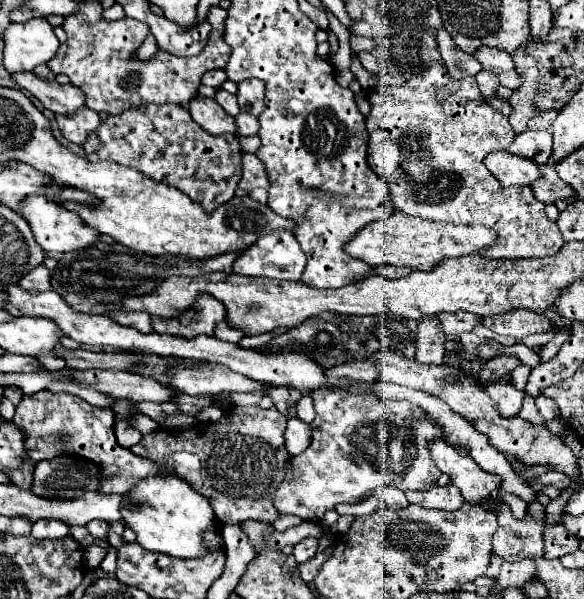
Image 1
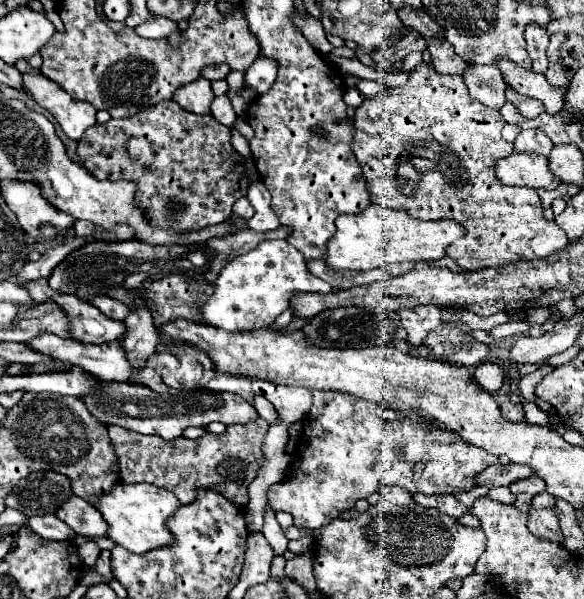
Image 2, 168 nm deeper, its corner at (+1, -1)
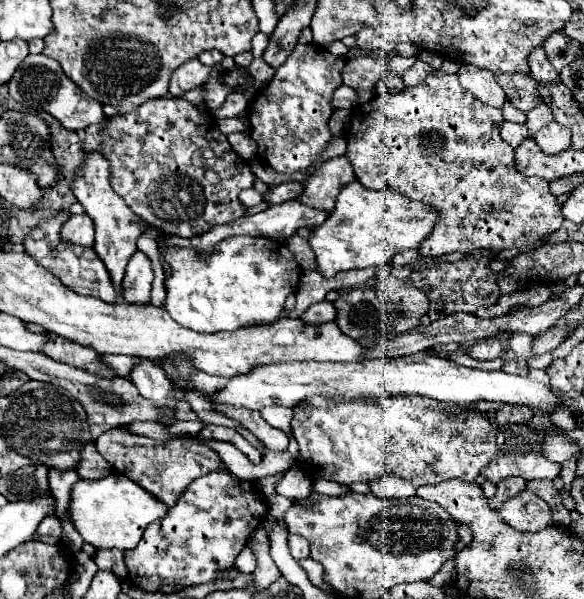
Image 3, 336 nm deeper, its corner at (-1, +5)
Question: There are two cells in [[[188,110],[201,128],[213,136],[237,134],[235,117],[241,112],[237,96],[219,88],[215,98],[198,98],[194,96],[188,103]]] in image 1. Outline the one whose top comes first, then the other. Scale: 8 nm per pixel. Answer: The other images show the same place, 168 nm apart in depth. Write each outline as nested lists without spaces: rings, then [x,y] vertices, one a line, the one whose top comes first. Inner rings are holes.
[[[219,88],[217,94],[215,94],[215,101],[219,102],[222,109],[225,110],[225,113],[230,117],[237,117],[241,108],[238,105],[237,96],[225,91],[224,88]]]
[[[196,95],[191,98],[187,106],[193,121],[211,135],[237,134],[235,119],[225,113],[215,98],[199,99]]]

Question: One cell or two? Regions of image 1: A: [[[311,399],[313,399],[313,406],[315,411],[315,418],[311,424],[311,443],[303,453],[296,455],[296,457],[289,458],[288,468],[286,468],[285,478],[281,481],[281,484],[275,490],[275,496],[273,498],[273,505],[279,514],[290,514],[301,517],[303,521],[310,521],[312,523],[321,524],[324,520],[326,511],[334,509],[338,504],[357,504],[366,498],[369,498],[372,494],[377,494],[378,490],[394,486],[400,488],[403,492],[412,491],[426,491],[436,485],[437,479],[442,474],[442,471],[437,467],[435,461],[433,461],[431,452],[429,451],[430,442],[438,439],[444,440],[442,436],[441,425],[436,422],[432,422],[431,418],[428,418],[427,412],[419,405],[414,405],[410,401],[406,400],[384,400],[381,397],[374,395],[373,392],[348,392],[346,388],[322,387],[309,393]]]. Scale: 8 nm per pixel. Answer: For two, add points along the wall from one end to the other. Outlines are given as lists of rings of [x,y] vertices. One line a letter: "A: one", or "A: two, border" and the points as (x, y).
A: one

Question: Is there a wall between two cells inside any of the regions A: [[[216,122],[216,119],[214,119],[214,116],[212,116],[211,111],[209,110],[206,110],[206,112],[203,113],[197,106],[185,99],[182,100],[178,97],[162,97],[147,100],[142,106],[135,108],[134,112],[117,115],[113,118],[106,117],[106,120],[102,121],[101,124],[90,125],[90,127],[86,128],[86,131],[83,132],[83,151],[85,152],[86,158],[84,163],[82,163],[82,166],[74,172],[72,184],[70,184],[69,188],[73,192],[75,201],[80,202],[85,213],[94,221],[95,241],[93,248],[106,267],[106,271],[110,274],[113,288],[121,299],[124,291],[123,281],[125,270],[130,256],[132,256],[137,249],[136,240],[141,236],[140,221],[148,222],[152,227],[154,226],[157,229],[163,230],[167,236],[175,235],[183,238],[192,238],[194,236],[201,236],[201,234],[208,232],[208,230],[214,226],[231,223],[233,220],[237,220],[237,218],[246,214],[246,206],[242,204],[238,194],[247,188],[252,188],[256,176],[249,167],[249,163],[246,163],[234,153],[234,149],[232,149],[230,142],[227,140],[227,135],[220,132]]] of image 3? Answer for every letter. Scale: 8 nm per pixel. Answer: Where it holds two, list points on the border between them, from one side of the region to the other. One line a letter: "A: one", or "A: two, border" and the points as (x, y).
A: two, border (85, 152), (88, 149), (96, 149), (105, 158), (112, 190), (141, 220)

